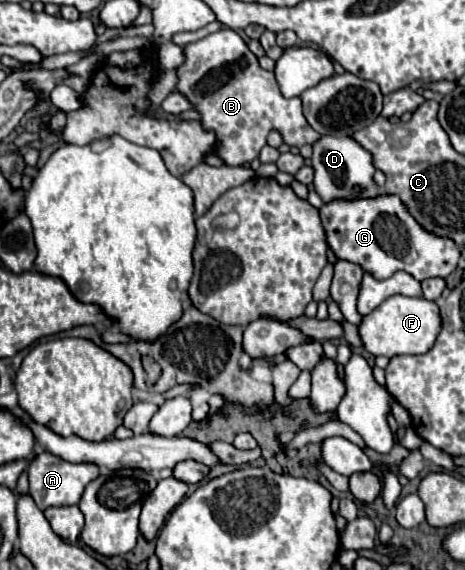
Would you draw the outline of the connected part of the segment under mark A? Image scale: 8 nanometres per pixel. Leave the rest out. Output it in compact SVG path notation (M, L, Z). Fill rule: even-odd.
M40 452L32 458L30 466L28 466L28 480L30 480L30 496L34 498L34 502L38 504L40 510L46 510L48 506L70 506L70 504L78 504L78 500L82 498L84 488L96 480L100 474L100 468L92 462L80 462L80 464L72 464L66 462L50 452Z

